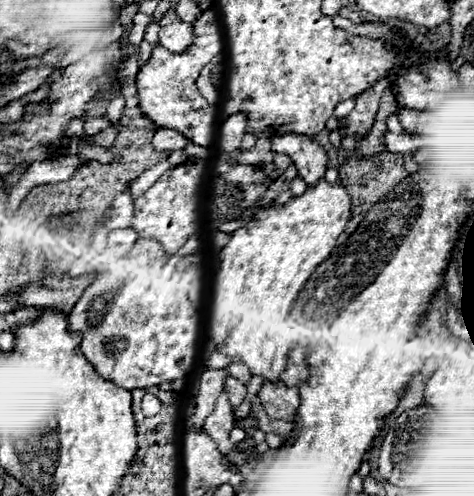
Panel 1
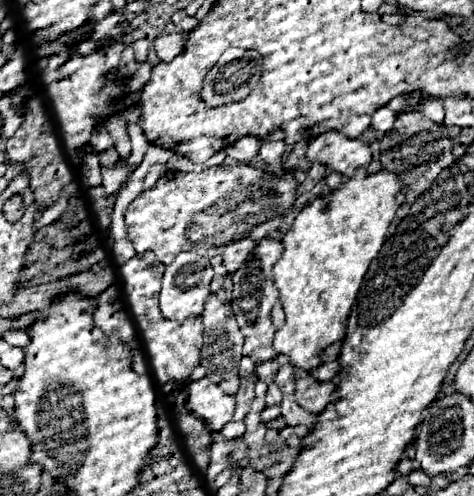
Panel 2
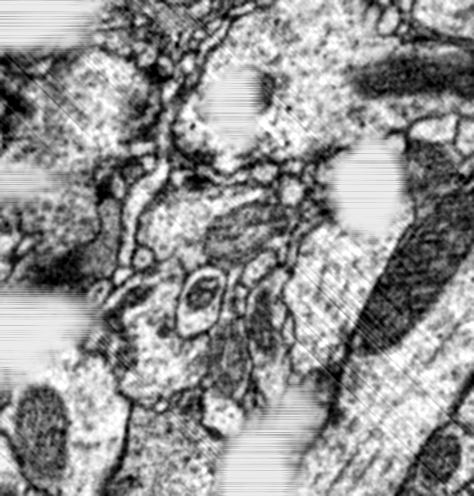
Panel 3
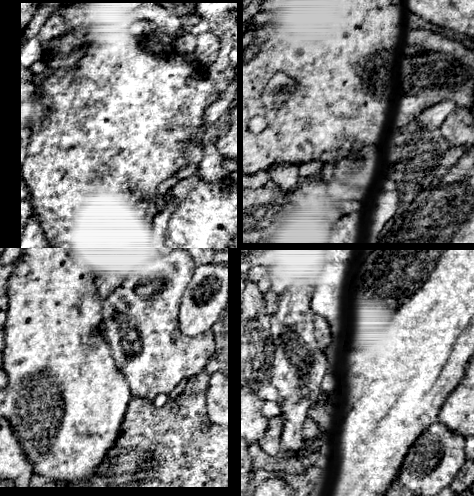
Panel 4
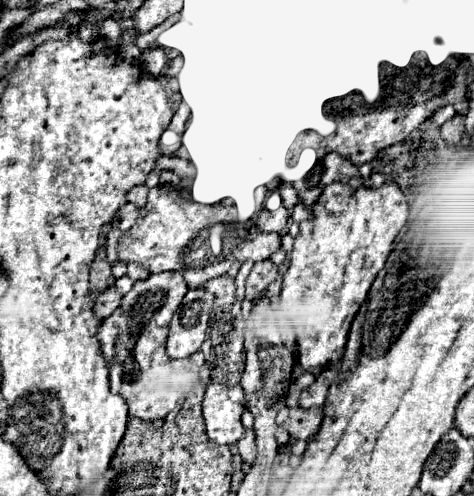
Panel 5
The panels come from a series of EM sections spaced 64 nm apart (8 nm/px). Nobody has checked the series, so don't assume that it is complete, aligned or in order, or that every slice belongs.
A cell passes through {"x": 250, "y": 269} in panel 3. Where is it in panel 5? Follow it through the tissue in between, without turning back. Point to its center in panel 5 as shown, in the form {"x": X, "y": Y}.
{"x": 262, "y": 276}

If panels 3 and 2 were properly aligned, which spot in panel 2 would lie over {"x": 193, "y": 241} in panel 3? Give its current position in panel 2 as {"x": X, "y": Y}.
{"x": 171, "y": 232}

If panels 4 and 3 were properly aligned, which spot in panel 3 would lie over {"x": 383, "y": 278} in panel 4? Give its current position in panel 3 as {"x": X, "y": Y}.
{"x": 408, "y": 281}

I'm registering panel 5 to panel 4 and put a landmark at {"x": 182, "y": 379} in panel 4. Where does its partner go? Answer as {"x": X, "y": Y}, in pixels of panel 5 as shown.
{"x": 177, "y": 399}

